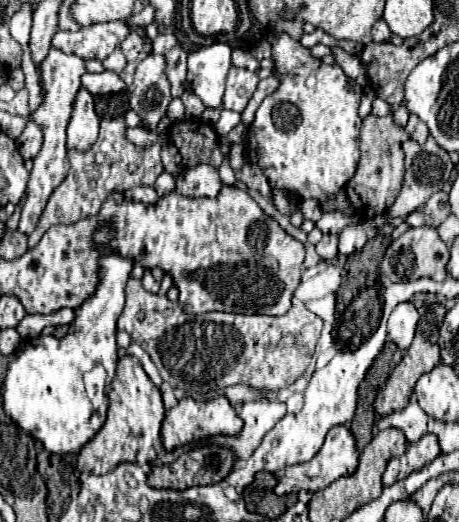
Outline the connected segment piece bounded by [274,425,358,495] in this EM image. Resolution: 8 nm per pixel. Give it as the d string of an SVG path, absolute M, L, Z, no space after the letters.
M336 425L328 431L322 449L308 463L300 463L300 465L292 465L292 467L284 469L284 473L278 477L278 485L274 487L274 493L276 495L288 495L288 493L298 493L302 489L316 493L316 491L326 489L336 479L352 475L356 471L356 467L358 467L358 451L354 445L354 437L352 437L348 427Z

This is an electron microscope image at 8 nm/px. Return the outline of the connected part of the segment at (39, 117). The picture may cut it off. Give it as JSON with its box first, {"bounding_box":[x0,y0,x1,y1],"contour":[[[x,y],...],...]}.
{"bounding_box":[18,47,86,235],"contour":[[[56,47],[50,49],[46,61],[40,67],[40,75],[42,75],[42,83],[44,83],[44,103],[36,109],[32,117],[44,131],[44,145],[42,145],[42,151],[38,153],[38,157],[34,159],[26,199],[22,205],[22,217],[18,223],[18,231],[26,233],[26,235],[30,235],[36,229],[36,223],[42,215],[42,209],[46,207],[50,193],[60,185],[60,181],[68,173],[70,165],[68,165],[68,157],[66,157],[66,125],[70,119],[72,101],[76,97],[76,91],[80,89],[80,77],[84,73],[86,73],[84,59],[78,59],[78,55],[66,55],[66,53],[58,51]]]}

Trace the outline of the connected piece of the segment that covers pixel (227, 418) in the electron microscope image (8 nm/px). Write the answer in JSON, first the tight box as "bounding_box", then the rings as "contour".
{"bounding_box":[162,397,242,451],"contour":[[[184,397],[178,401],[176,407],[166,411],[166,417],[162,421],[162,443],[166,451],[172,451],[180,445],[186,445],[194,439],[200,437],[208,437],[208,435],[218,435],[218,433],[226,433],[226,435],[234,435],[242,429],[242,419],[236,415],[236,411],[232,409],[232,405],[228,403],[226,397],[216,397],[210,401],[194,401],[192,397]]]}

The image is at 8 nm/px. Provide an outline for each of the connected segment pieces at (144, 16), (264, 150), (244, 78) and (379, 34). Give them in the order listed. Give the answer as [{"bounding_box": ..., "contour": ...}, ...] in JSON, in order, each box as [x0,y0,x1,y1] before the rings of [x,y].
[{"bounding_box":[132,5,154,27],"contour":[[[146,5],[146,7],[142,9],[142,13],[140,13],[140,15],[132,17],[132,23],[136,23],[136,25],[142,25],[142,27],[150,25],[152,21],[154,21],[154,7],[150,7],[150,5]]]},{"bounding_box":[248,35,364,201],"contour":[[[276,35],[272,53],[274,65],[280,67],[282,83],[270,97],[260,103],[256,117],[248,129],[248,145],[254,145],[254,159],[260,169],[264,169],[264,175],[268,177],[272,187],[286,189],[298,199],[324,201],[338,189],[342,189],[356,171],[360,157],[358,137],[362,123],[362,119],[358,117],[358,105],[364,89],[354,83],[354,79],[344,75],[338,65],[324,65],[320,59],[314,59],[306,47],[302,47],[288,35]]]},{"bounding_box":[224,67,260,113],"contour":[[[232,67],[228,71],[228,79],[226,79],[224,109],[242,113],[246,109],[248,101],[252,99],[258,83],[260,83],[258,73],[242,69],[242,67]]]},{"bounding_box":[372,19,392,43],"contour":[[[378,19],[378,21],[374,23],[374,27],[372,27],[372,39],[378,41],[378,43],[386,43],[386,41],[390,39],[390,35],[392,35],[392,33],[390,33],[386,21],[384,21],[384,19]]]}]

